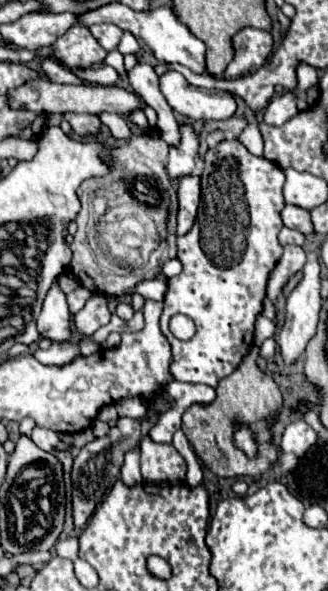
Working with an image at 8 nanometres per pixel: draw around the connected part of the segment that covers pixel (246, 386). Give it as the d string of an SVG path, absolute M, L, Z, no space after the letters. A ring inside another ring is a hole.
M253 346L247 356L241 360L239 368L219 380L215 392L217 398L211 404L193 404L185 410L183 414L183 426L181 430L185 432L189 444L193 446L195 454L211 468L213 474L223 476L223 478L233 478L233 476L259 476L271 468L271 464L277 460L277 450L271 446L271 420L281 406L283 398L279 392L279 386L275 384L273 378L261 372L257 366L257 356L259 348ZM237 422L247 422L251 430L255 432L255 438L259 442L259 454L257 458L249 460L239 448L233 444L233 430Z

